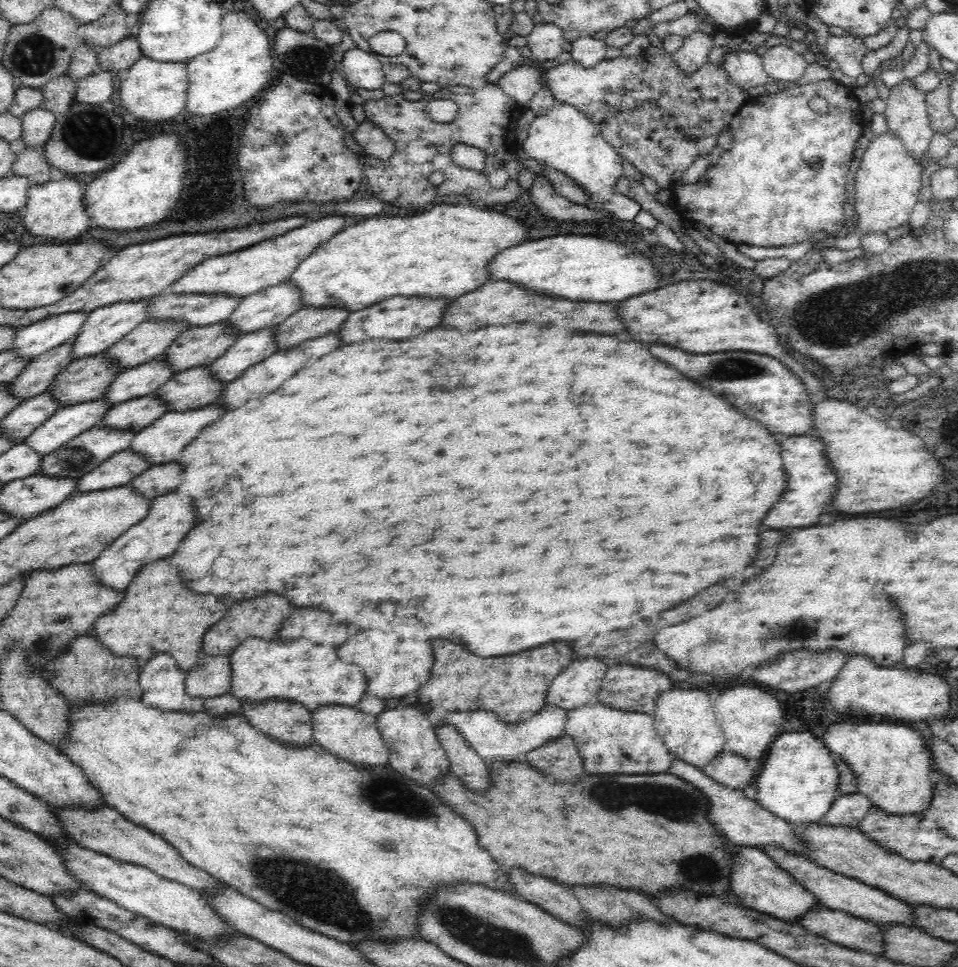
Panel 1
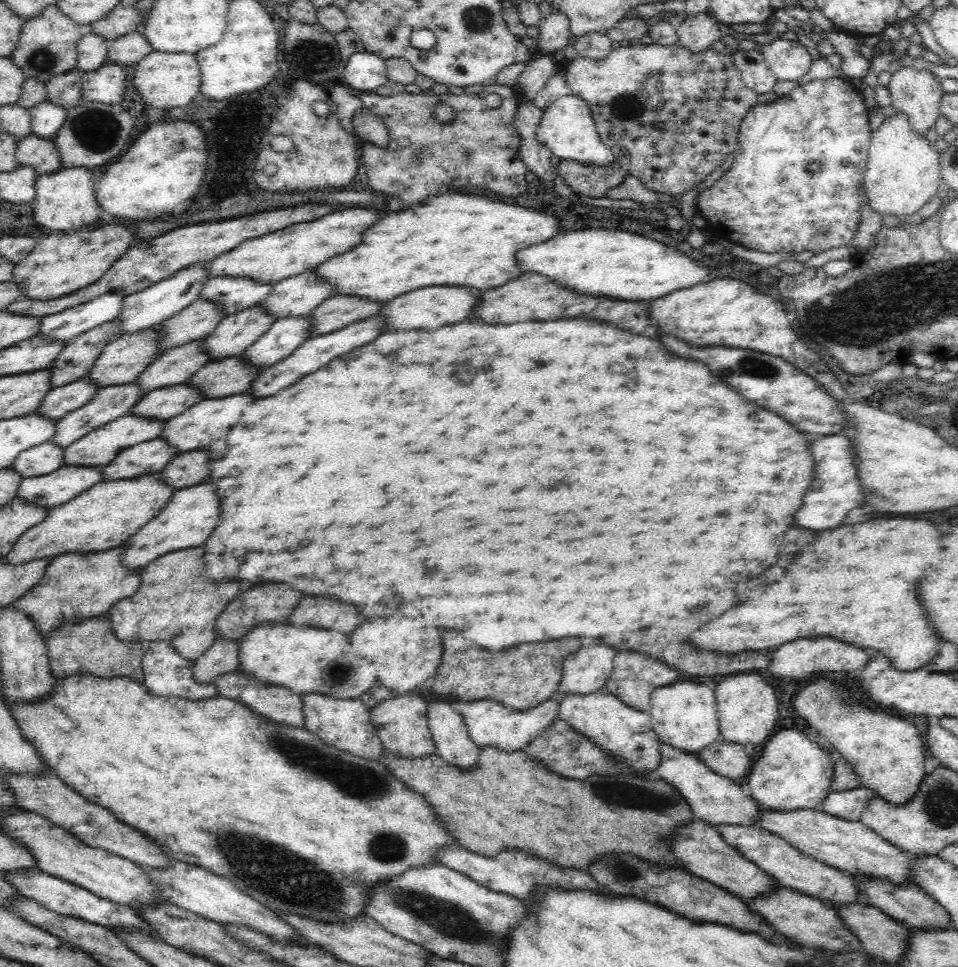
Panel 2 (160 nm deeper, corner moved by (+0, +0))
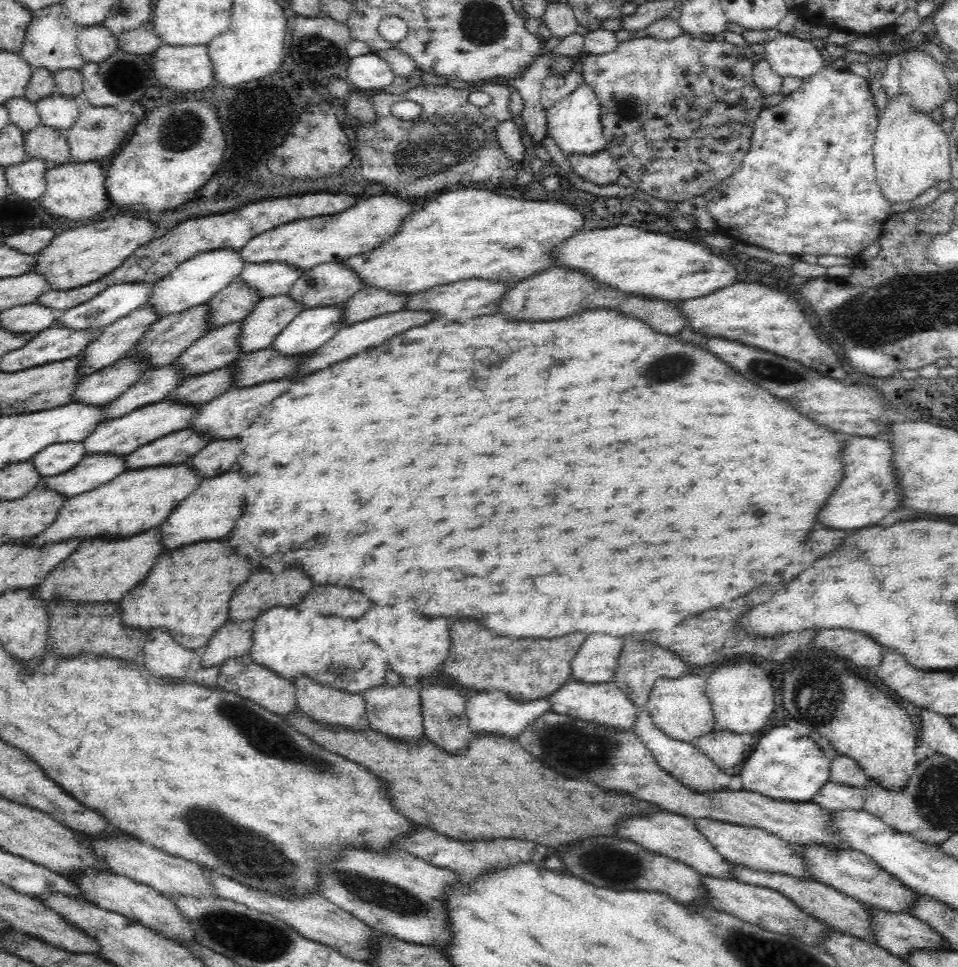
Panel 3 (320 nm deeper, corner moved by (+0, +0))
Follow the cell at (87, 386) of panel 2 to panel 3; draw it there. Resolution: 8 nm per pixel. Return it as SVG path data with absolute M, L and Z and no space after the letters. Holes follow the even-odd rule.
M139 350L130 351L118 362L89 374L75 390L73 401L105 406L122 396L141 376L152 370L149 358Z

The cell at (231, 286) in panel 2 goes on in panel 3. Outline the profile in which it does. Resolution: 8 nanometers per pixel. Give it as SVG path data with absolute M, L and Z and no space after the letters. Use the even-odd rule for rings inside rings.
M286 262L246 263L238 279L248 282L262 298L288 294L303 273Z

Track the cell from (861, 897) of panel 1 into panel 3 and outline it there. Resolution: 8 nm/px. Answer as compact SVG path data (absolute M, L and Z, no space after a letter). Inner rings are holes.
M697 818L691 820L697 831L700 831L710 845L724 857L725 861L731 864L741 864L754 870L763 870L764 872L778 872L780 874L791 874L798 878L810 878L810 873L804 865L804 859L794 853L789 842L778 838L764 829L751 826L732 825L728 822L712 820L712 818Z

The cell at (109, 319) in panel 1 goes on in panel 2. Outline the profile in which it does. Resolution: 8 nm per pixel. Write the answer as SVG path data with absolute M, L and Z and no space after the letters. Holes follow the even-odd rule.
M196 262L188 268L182 268L174 273L170 278L166 278L156 284L141 290L140 292L130 294L124 299L122 310L116 319L121 320L121 332L123 334L134 334L138 330L144 330L163 323L172 318L187 306L190 306L196 299L200 298L200 292L207 282L214 278L210 276L210 270L207 269L206 262Z

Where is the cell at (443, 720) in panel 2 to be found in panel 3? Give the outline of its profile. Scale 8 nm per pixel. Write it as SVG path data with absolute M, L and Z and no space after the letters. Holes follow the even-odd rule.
M428 683L427 685L418 685L418 694L420 695L420 706L422 707L423 732L442 750L450 754L460 754L468 748L468 742L474 738L474 733L469 729L467 712L465 709L466 696L460 693L458 688L445 687Z

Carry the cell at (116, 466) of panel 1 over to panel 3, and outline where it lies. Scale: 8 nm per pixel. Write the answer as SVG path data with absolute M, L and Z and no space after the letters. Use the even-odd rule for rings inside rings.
M193 428L157 438L126 456L127 470L140 470L148 466L172 466L186 463L200 452L211 438L200 436Z

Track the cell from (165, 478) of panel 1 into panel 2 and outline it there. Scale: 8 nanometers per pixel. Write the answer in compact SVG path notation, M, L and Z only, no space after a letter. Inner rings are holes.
M196 450L196 452L184 452L172 459L168 466L164 467L158 474L162 482L170 488L186 488L194 486L208 478L210 464L208 464L208 452Z

